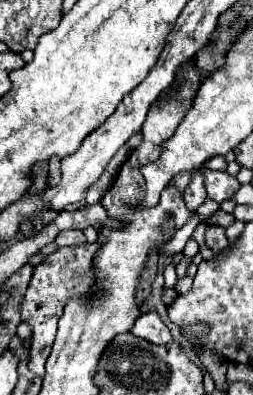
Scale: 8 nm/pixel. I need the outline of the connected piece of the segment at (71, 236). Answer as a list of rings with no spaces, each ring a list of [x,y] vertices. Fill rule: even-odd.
[[[62,231],[60,235],[56,235],[54,243],[58,247],[64,247],[64,245],[82,245],[82,243],[86,243],[86,239],[84,239],[82,231]]]

